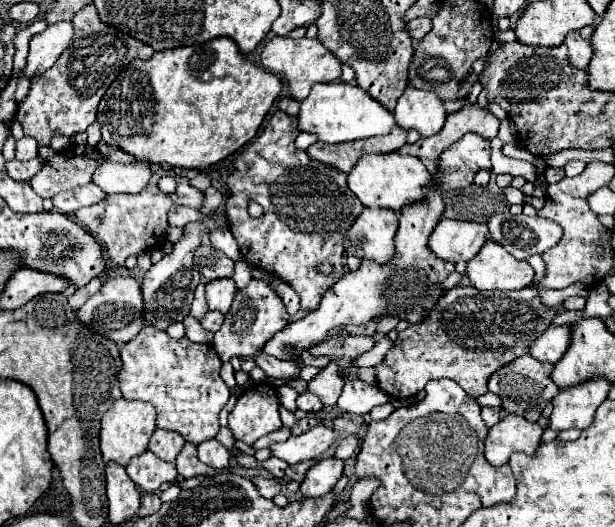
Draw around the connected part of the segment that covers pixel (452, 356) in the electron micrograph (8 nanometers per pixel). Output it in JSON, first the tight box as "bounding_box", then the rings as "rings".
{"bounding_box":[374,287,554,399],"rings":[[[454,287],[438,299],[434,311],[430,311],[422,323],[410,325],[406,331],[398,333],[394,347],[386,353],[384,361],[374,367],[378,387],[390,397],[408,399],[420,393],[428,381],[446,377],[460,383],[470,397],[478,397],[488,391],[486,383],[496,369],[528,353],[530,341],[550,327],[552,317],[554,313],[540,303],[536,287],[524,287],[518,291],[478,291],[476,287]]]}

